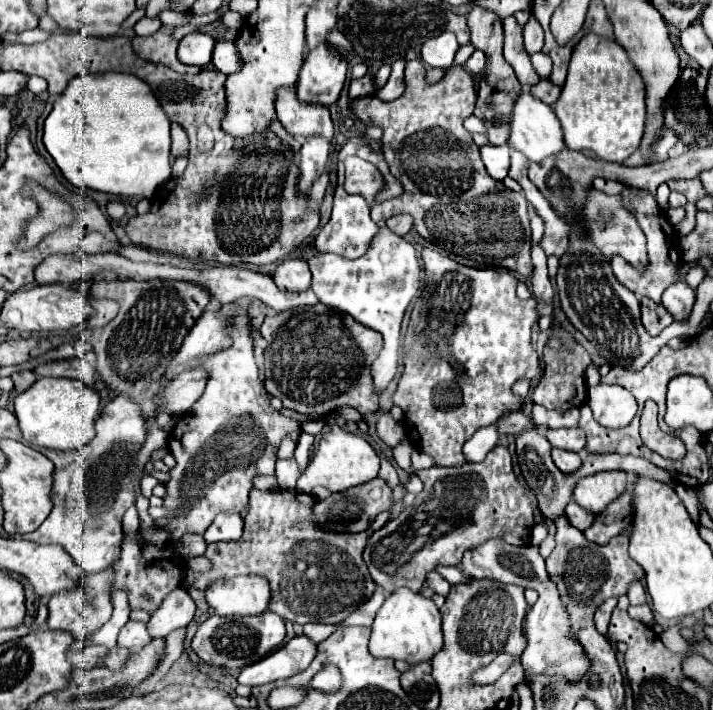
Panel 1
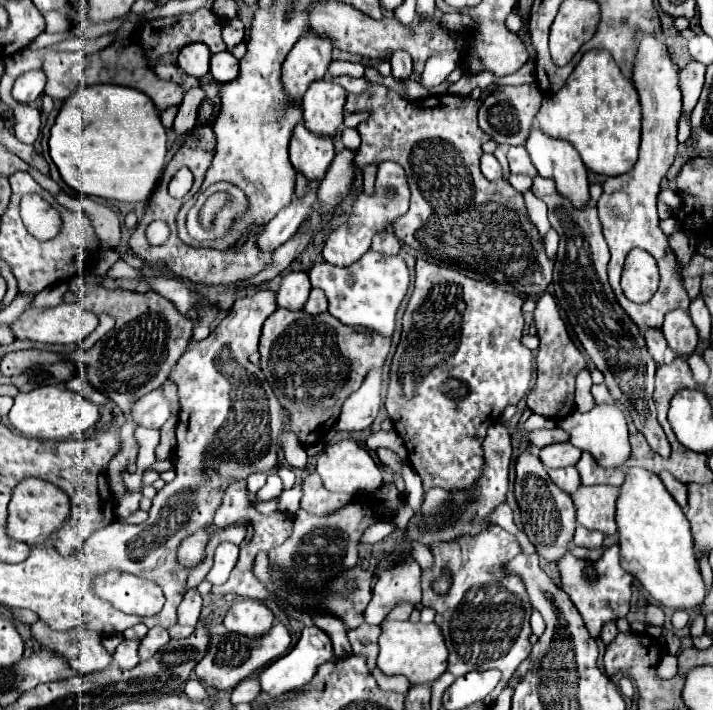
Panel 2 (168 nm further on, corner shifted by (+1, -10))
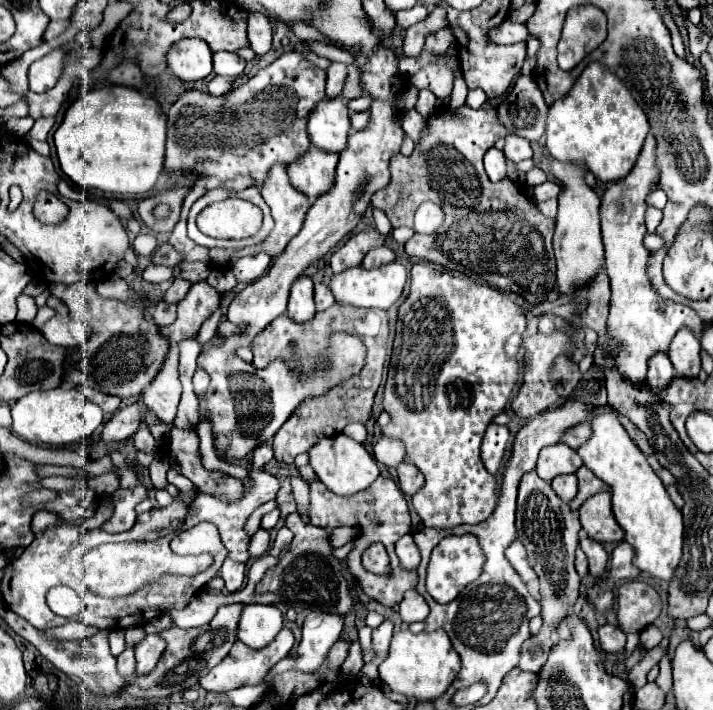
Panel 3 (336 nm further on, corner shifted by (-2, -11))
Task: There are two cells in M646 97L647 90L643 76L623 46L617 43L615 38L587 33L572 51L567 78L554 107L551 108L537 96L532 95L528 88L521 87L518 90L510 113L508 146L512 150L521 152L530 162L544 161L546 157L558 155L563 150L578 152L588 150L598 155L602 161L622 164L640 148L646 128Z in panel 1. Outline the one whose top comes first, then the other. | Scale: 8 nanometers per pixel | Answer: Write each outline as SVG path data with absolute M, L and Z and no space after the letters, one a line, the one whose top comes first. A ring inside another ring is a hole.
M587 33L575 45L568 65L565 84L561 88L559 100L553 111L560 122L566 150L584 152L588 150L598 155L602 161L624 163L635 150L640 148L641 138L645 134L647 90L643 76L627 55L627 51L615 38Z
M521 87L517 97L514 98L512 113L510 113L508 146L512 150L521 152L530 162L541 162L546 157L558 155L566 150L563 132L555 111L537 96L532 95L528 88Z

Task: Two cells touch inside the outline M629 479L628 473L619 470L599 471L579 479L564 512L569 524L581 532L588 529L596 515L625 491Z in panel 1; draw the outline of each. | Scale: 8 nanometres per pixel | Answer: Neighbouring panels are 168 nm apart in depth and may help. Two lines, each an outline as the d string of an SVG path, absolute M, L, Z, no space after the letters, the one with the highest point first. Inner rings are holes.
M604 470L579 479L574 485L572 500L597 515L610 501L621 495L629 484L630 475L625 471Z
M569 500L564 515L566 515L567 520L569 520L569 524L581 532L588 529L596 517L595 514L581 507L581 505L577 504L574 500Z

